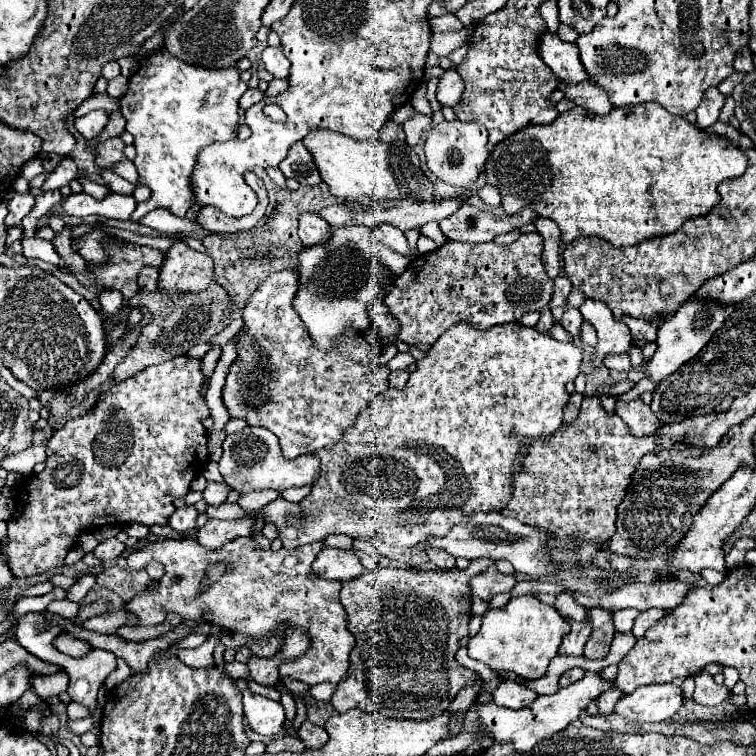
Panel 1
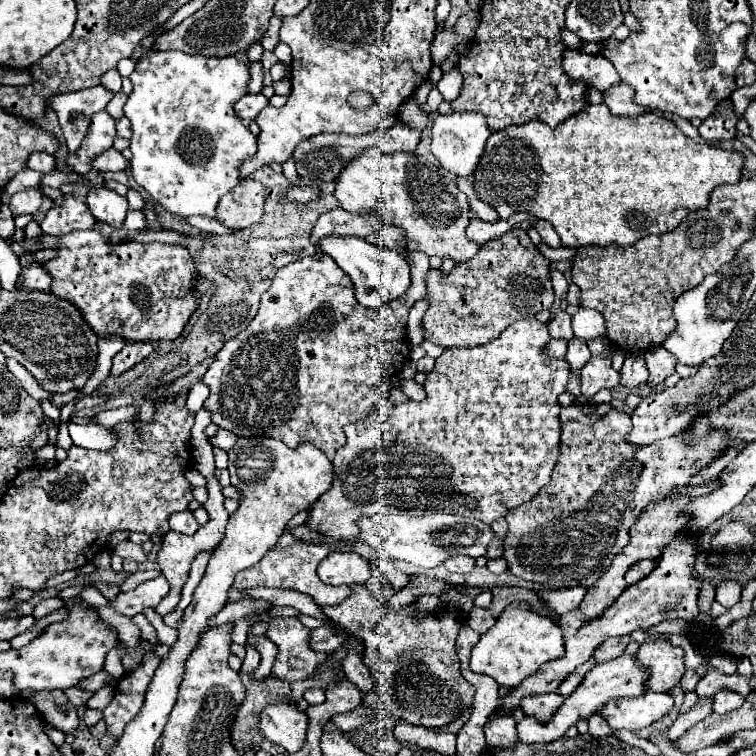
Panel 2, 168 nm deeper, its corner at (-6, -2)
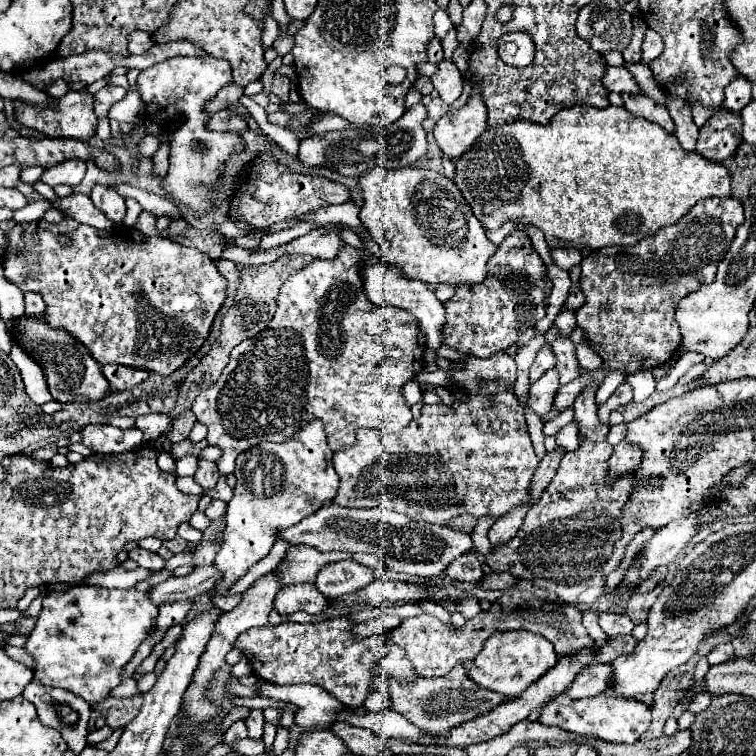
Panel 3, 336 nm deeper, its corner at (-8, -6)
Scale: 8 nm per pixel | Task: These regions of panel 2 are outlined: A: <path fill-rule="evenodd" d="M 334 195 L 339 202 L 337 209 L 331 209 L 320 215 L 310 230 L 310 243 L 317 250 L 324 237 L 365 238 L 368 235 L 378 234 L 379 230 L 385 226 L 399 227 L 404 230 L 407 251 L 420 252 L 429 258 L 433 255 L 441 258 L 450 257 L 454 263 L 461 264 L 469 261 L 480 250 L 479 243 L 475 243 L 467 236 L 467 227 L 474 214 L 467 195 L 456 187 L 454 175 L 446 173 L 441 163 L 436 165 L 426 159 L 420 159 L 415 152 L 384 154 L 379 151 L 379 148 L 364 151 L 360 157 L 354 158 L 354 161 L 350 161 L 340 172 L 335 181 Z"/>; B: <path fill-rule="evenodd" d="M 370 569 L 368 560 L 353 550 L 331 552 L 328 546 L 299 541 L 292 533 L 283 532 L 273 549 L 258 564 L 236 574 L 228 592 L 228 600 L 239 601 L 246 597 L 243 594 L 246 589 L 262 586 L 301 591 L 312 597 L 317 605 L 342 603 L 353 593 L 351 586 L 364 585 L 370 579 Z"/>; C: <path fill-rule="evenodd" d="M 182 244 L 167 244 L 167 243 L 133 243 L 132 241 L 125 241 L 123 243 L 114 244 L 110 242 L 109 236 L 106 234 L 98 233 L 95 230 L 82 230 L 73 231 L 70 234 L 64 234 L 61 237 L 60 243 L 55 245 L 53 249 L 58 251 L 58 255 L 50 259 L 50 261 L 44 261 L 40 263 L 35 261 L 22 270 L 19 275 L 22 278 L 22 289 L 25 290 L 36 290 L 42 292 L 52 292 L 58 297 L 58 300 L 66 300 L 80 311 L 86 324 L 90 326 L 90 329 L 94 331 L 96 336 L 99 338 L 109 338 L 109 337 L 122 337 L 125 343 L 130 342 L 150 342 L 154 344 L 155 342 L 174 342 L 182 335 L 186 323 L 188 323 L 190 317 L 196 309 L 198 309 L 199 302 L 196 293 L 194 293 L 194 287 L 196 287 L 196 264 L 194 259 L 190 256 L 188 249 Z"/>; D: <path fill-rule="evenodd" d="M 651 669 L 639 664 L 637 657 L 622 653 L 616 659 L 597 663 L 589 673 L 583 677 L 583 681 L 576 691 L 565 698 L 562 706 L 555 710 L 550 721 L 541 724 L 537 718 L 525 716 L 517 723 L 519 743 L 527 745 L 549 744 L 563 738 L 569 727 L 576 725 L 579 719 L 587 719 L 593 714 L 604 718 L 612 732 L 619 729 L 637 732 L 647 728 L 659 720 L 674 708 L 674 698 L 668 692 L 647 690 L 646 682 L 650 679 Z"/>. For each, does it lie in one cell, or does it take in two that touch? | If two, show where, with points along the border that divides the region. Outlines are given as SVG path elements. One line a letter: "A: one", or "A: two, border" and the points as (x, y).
A: two, border (339, 206), (354, 213), (370, 211), (385, 225)
B: two, border (331, 552), (317, 565), (316, 575), (325, 584), (346, 584), (350, 586)
C: two, border (41, 263), (41, 266), (50, 278), (49, 291)
D: two, border (647, 692), (640, 696), (610, 699), (594, 713)

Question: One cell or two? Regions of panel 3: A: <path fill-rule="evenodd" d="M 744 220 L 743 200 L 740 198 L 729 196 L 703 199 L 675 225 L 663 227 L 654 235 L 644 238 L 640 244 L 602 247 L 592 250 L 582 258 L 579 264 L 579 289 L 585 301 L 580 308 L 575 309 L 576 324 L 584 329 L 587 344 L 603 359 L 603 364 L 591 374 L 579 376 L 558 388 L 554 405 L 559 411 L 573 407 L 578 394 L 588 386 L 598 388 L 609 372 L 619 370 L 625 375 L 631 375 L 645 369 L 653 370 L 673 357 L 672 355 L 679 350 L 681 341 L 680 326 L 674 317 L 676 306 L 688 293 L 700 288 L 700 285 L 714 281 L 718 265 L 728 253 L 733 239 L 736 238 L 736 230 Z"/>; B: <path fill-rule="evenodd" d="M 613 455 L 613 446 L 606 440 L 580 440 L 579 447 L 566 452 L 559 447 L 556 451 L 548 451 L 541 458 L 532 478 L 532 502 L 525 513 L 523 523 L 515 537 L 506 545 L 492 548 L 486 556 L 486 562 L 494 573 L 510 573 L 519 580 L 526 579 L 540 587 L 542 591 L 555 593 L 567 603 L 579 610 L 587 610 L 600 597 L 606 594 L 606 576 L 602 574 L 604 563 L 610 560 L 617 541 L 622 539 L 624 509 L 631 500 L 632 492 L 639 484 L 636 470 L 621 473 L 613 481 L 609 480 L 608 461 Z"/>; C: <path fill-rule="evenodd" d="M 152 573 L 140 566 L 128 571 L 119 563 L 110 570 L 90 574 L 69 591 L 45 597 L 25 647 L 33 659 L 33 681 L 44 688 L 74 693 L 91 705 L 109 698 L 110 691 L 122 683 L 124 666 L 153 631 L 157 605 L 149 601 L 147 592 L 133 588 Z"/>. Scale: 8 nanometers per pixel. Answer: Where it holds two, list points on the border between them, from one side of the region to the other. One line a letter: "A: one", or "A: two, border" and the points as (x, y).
A: one
B: two, border (566, 452), (559, 461), (555, 475), (541, 491), (537, 500), (531, 504)
C: two, border (81, 583), (107, 588), (132, 588)

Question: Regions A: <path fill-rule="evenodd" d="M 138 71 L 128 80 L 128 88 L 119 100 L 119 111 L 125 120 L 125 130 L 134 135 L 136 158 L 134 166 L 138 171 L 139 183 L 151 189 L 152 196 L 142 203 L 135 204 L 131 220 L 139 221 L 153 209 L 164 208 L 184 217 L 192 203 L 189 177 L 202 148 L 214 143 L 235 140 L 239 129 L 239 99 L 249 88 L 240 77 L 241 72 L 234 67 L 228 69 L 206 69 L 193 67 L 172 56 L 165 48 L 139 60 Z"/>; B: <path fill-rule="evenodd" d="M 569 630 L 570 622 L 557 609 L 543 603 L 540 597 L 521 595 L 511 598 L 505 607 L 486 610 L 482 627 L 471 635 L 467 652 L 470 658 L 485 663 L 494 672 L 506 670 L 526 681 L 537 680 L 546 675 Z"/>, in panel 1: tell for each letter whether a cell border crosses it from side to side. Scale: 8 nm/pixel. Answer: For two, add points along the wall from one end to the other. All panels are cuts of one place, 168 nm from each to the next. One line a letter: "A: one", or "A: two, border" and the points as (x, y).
A: one
B: one

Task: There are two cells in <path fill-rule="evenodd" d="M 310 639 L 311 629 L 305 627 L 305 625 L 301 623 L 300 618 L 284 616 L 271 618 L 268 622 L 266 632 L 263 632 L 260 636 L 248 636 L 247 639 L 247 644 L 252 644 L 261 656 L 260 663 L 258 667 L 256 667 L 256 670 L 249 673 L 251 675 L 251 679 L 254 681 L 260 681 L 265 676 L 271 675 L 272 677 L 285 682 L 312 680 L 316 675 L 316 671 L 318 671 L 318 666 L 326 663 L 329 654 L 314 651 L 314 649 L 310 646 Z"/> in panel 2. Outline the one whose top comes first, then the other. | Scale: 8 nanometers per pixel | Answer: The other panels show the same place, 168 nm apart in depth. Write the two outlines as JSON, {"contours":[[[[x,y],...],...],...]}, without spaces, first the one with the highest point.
{"contours":[[[[284,616],[271,618],[263,635],[277,647],[276,660],[272,664],[270,675],[280,681],[312,680],[318,671],[318,666],[326,663],[329,657],[327,653],[320,653],[312,649],[310,646],[311,629],[305,627],[300,618]]],[[[263,634],[260,636],[248,636],[247,644],[252,644],[260,653],[261,660],[258,667],[252,673],[249,673],[252,680],[260,681],[265,676],[270,675],[272,664],[276,660],[277,647]]]]}

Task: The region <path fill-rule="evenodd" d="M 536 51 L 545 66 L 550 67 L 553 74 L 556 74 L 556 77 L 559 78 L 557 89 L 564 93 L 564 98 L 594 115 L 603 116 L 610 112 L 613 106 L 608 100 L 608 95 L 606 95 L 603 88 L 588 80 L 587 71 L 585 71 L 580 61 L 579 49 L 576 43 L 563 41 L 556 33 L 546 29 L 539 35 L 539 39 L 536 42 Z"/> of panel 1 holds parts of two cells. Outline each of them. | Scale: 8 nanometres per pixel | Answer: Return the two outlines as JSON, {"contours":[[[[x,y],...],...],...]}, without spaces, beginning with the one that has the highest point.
{"contours":[[[[546,29],[539,35],[536,51],[545,66],[550,67],[553,74],[556,74],[556,77],[566,85],[588,80],[587,71],[580,61],[576,43],[563,41],[556,33]]],[[[559,80],[557,89],[564,93],[564,98],[570,100],[575,106],[583,107],[591,114],[607,115],[613,108],[604,89],[590,80],[571,85],[566,85],[565,82]]]]}

